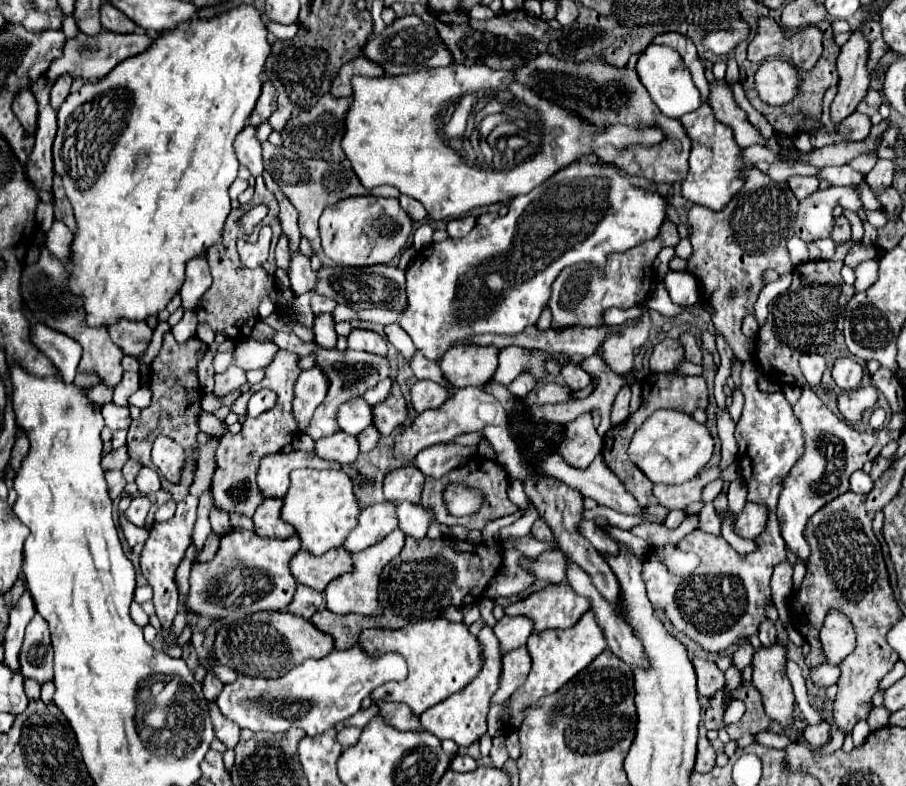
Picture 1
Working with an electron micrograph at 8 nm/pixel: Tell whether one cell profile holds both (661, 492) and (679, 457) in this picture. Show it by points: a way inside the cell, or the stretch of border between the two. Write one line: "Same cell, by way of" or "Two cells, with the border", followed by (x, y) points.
Two cells, with the border (654, 485), (684, 484), (685, 482), (688, 482), (689, 480), (695, 478), (697, 474), (700, 474), (705, 469)

